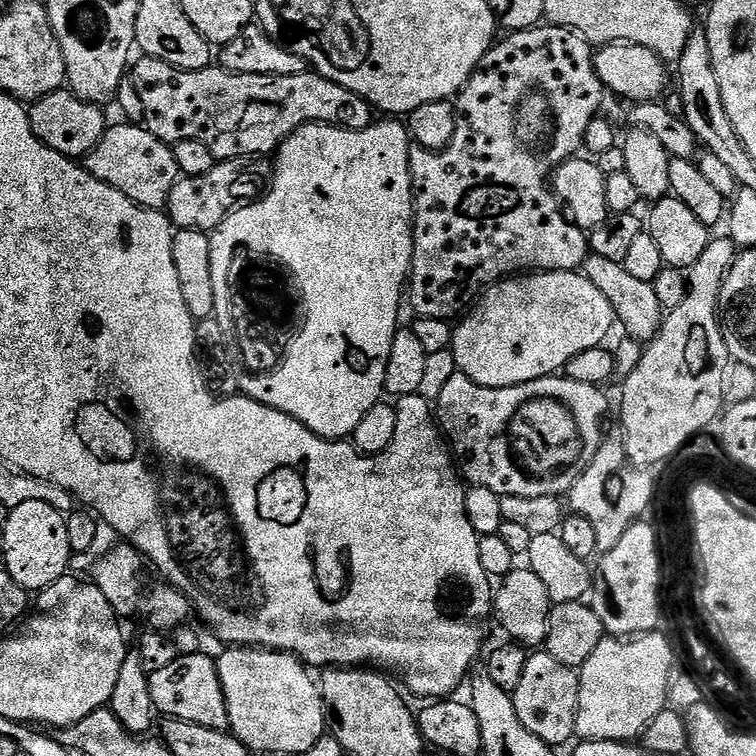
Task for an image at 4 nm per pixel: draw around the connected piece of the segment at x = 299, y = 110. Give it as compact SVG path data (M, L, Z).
M149 56L138 60L131 65L130 79L134 90L138 90L138 98L142 98L144 124L169 146L183 140L202 142L202 146L207 146L218 162L239 156L275 153L280 143L304 124L334 124L338 128L362 130L374 120L372 105L367 104L358 94L346 90L346 86L338 86L338 82L330 82L314 70L293 76L234 74L219 66L209 66L197 72L183 72Z

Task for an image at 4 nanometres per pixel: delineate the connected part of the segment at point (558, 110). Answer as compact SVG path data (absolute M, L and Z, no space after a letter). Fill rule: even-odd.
M555 26L527 28L525 32L514 32L503 38L504 41L501 39L499 42L493 43L482 58L480 65L474 70L474 74L464 83L463 88L455 97L456 129L450 146L446 146L441 152L428 152L425 148L410 147L413 214L410 292L412 288L412 308L416 311L417 317L425 316L451 321L452 316L459 317L483 293L485 288L491 288L497 280L503 280L513 274L524 274L529 270L575 272L583 269L584 259L590 254L589 233L568 219L560 201L556 199L555 192L550 187L550 177L559 164L565 164L579 153L576 151L581 151L586 126L590 126L590 122L596 119L601 111L600 103L603 102L604 96L606 97L605 86L596 73L593 45L584 40L577 32Z

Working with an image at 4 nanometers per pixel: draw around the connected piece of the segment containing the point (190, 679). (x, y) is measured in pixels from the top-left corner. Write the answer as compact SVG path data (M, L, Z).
M203 651L181 654L170 666L151 673L148 678L150 694L157 713L174 720L198 722L198 726L228 728L226 698L222 694L222 682L218 678L216 660L204 656Z

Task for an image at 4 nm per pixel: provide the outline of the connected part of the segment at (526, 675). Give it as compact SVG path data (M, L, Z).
M536 650L529 655L526 670L522 670L522 678L512 692L514 710L518 710L518 722L522 722L530 734L538 734L542 742L553 746L561 746L576 736L579 697L580 677L577 669L558 662L558 658L551 656L547 650Z

